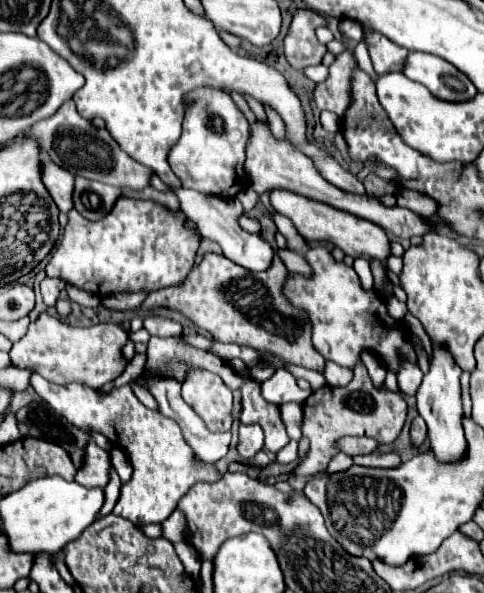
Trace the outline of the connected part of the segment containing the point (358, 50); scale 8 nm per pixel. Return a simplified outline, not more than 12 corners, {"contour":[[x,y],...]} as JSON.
{"contour":[[364,38],[355,47],[359,67],[372,79],[376,73]]}

